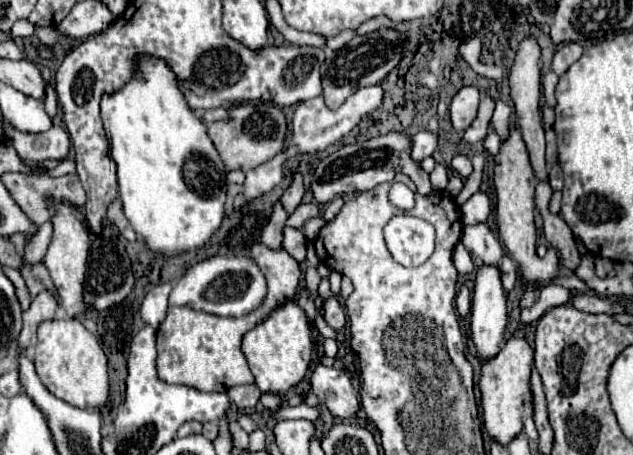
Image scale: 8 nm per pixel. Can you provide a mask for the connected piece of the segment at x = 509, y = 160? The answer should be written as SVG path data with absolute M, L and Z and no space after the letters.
M515 111L509 117L509 135L501 141L501 149L495 155L495 191L497 191L497 225L503 245L511 253L511 257L521 265L523 279L527 283L549 283L557 275L557 257L537 257L537 229L533 223L535 211L535 185L537 179L533 175L525 141L521 139L521 131L517 131L517 115Z

